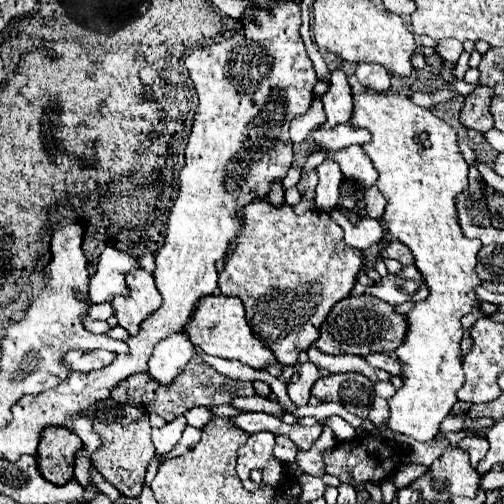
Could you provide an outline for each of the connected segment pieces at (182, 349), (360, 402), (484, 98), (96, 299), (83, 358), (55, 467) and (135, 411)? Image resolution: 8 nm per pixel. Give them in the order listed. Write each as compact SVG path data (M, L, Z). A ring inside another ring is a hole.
M185 334L169 336L169 340L163 340L153 350L153 356L149 358L147 374L151 376L151 380L169 386L183 372L183 368L193 358L193 354L195 354L195 346L191 344L189 336Z
M355 372L321 376L311 388L311 396L315 396L317 400L337 402L345 406L351 414L361 418L365 418L371 408L369 404L371 392L373 392L373 382L363 374Z
M475 86L475 92L465 98L465 104L459 112L461 126L467 130L475 130L485 134L493 128L493 116L489 114L491 90L487 86Z
M105 248L97 264L97 272L89 282L89 294L75 294L77 300L87 300L89 304L109 302L119 294L125 294L125 272L139 268L139 262L117 248Z
M71 350L63 356L63 364L71 370L77 372L91 372L97 368L103 368L105 364L109 364L113 360L113 352L107 350L89 350L89 352L81 352L81 350Z
M49 426L41 432L37 466L41 476L53 484L67 484L73 478L73 456L81 448L77 434L63 426Z
M113 398L95 404L93 430L101 436L101 446L93 452L93 466L103 474L103 478L115 486L125 496L139 496L145 480L145 470L155 456L151 442L151 426L145 410L131 404L119 404Z

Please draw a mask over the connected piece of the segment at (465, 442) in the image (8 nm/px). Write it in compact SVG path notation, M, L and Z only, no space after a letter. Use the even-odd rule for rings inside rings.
M467 436L457 444L461 450L467 450L469 460L473 464L473 468L479 464L479 460L487 454L489 450L489 442L485 438L477 438L477 436Z

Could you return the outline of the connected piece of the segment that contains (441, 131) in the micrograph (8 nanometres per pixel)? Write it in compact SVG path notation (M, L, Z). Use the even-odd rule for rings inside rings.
M349 76L349 84L353 92L353 116L349 122L371 132L371 140L363 144L363 150L379 172L377 188L387 200L383 216L389 232L413 252L415 268L429 288L427 300L417 302L405 314L407 334L395 350L395 358L403 364L403 386L389 398L389 422L375 426L373 432L395 430L427 442L437 436L441 420L457 402L455 392L465 382L461 368L461 318L477 304L473 290L481 284L475 272L481 242L463 236L455 210L455 196L467 188L469 164L459 150L455 130L429 108L413 104L407 94L369 90L357 76ZM423 132L429 134L431 148L423 148L415 140Z

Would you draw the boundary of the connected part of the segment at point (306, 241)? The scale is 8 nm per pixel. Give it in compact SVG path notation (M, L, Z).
M255 200L253 204L249 204L249 208L245 208L243 212L243 234L237 238L237 248L235 252L231 254L231 258L227 260L225 264L225 270L219 274L219 288L221 288L221 294L225 296L237 296L243 300L245 304L245 312L247 312L247 322L253 330L253 334L267 346L271 348L271 352L275 354L277 362L281 366L293 366L299 358L299 352L307 350L315 340L317 340L317 332L319 332L319 326L323 324L325 316L329 314L329 308L333 308L333 304L337 300L343 300L345 296L349 296L349 292L353 290L353 284L355 284L355 278L357 274L361 272L361 266L363 266L363 260L361 260L361 252L359 250L351 250L345 246L343 242L343 230L327 216L327 212L321 212L321 210L311 210L307 212L305 216L297 216L293 212L293 208L289 204L283 204L281 208L273 208L269 204L269 200Z

